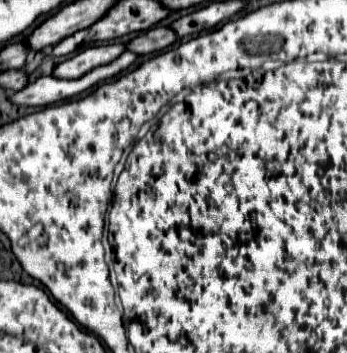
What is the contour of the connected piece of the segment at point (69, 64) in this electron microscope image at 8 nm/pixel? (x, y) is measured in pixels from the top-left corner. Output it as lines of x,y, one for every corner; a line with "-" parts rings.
110,43
110,45
98,45
88,47
80,51
78,55
66,59
54,69
54,77
60,79
78,79
86,75
90,69
96,69
98,65
106,65
106,61
112,61
114,57
120,57
126,51
126,45
122,43

